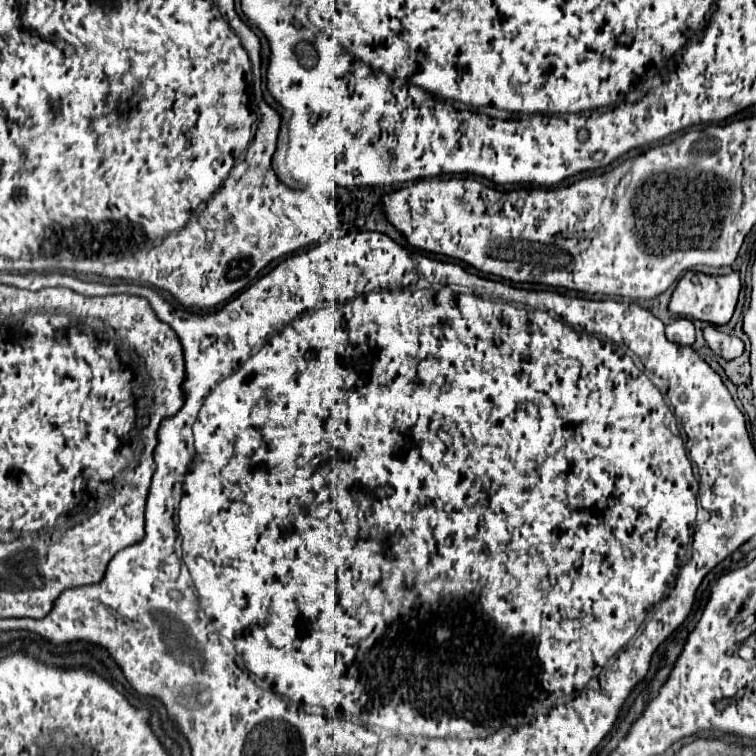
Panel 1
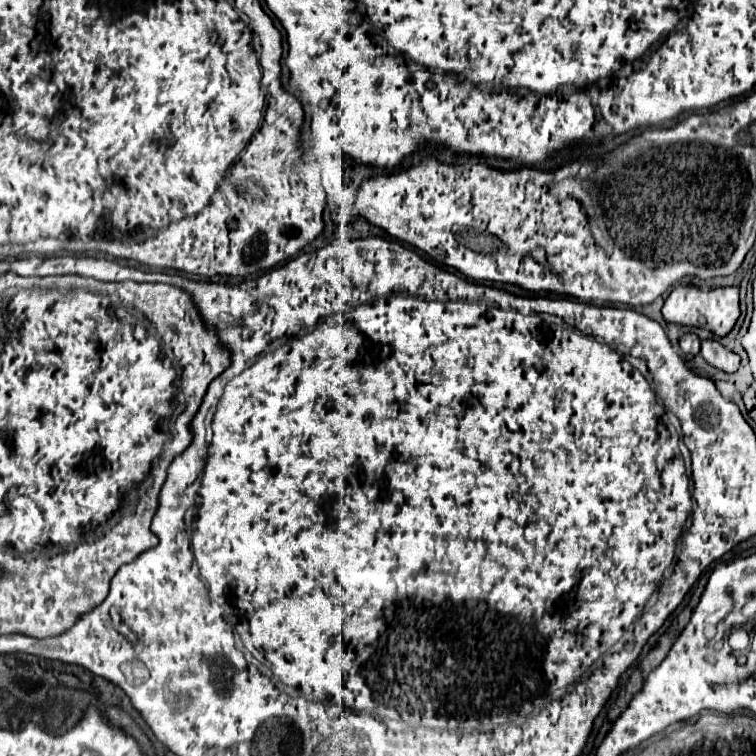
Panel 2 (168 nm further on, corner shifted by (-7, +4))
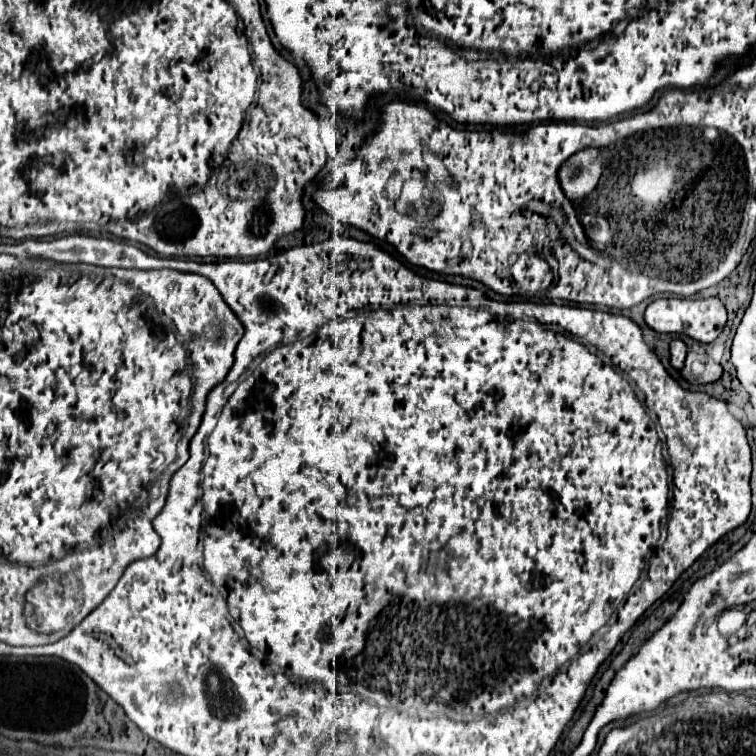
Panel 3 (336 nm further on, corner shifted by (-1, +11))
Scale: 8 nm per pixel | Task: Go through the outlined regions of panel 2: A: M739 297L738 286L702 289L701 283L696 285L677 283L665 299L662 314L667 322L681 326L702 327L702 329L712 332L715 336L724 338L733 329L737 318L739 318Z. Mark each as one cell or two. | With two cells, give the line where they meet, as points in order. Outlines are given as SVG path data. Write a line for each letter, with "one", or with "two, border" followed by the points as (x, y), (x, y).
A: one

